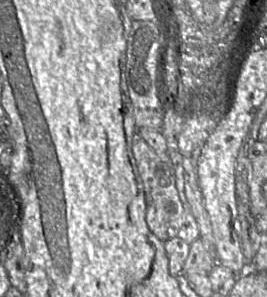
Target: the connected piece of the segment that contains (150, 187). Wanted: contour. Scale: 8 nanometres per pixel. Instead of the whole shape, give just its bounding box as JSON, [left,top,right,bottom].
[131,133,186,243]

